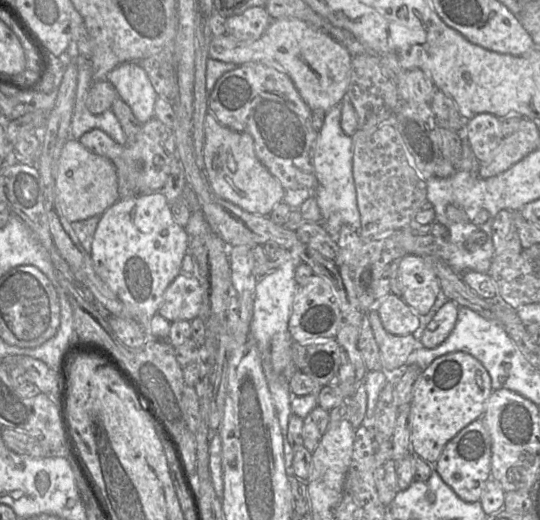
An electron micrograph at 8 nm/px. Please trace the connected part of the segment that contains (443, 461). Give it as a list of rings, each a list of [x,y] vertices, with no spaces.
[[[481,418],[474,420],[443,448],[436,464],[431,464],[453,492],[465,502],[480,501],[484,486],[491,478],[491,439]]]

